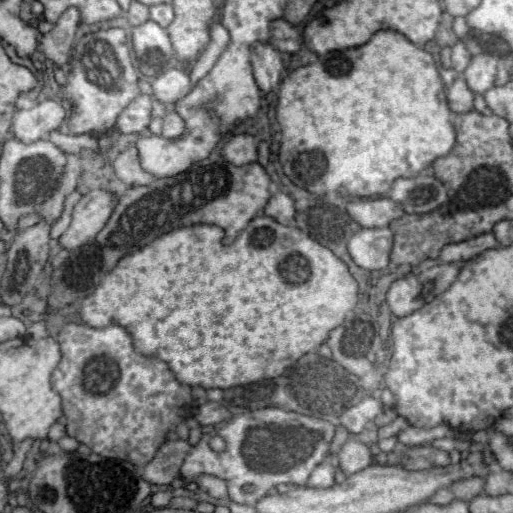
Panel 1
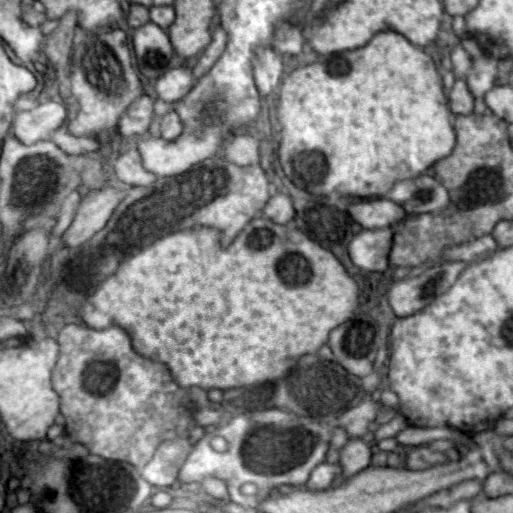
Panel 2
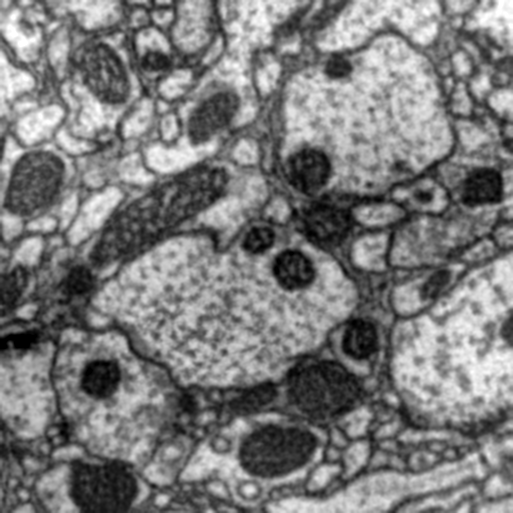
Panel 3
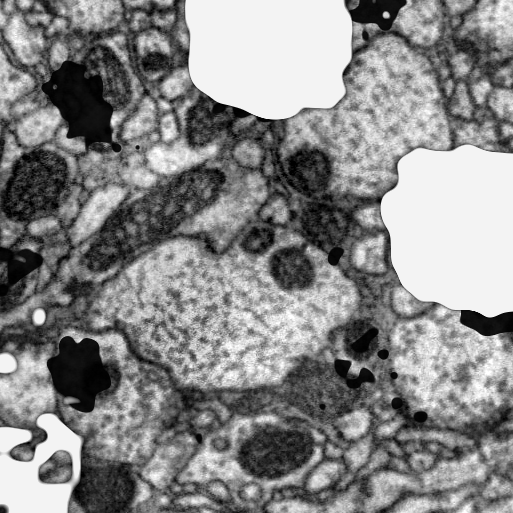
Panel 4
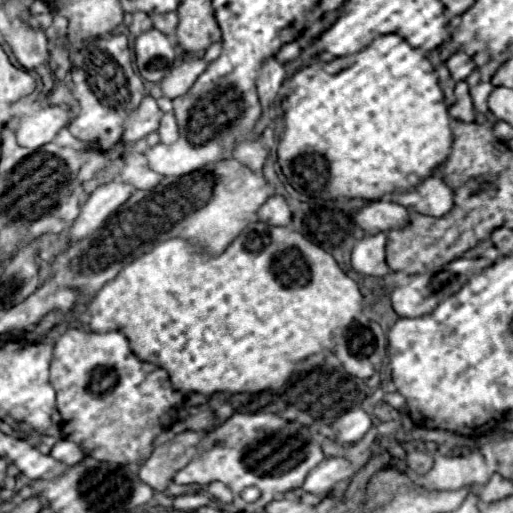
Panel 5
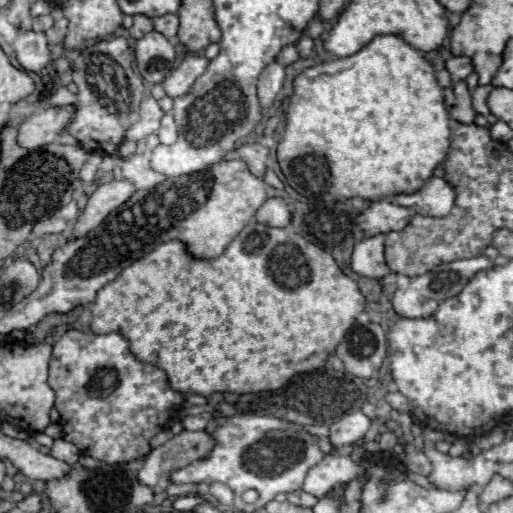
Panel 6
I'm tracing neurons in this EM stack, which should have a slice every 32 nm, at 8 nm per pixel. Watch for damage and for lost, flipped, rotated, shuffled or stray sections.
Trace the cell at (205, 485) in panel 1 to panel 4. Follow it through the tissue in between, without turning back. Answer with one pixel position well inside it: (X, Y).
(219, 491)

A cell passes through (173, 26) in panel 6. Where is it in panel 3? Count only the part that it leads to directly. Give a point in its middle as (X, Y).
(163, 18)

